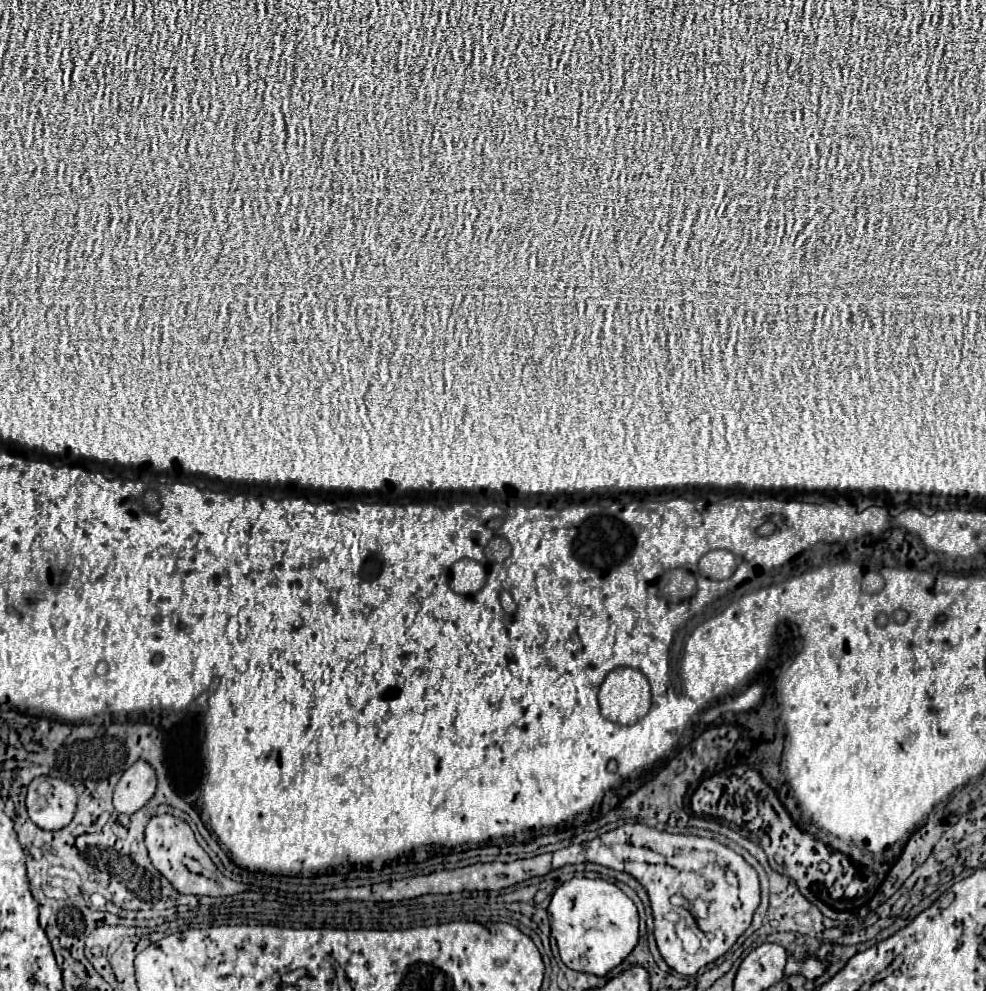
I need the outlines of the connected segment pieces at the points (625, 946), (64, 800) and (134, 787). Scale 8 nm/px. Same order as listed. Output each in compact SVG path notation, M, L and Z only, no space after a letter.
M575 877L563 883L549 905L551 933L557 939L563 963L573 971L607 975L639 941L639 915L633 901L613 883Z
M35 777L27 791L27 811L31 821L45 829L57 831L71 823L75 815L75 787L55 777Z
M137 761L119 779L113 795L113 805L119 813L135 813L153 797L155 787L155 769L145 761Z

